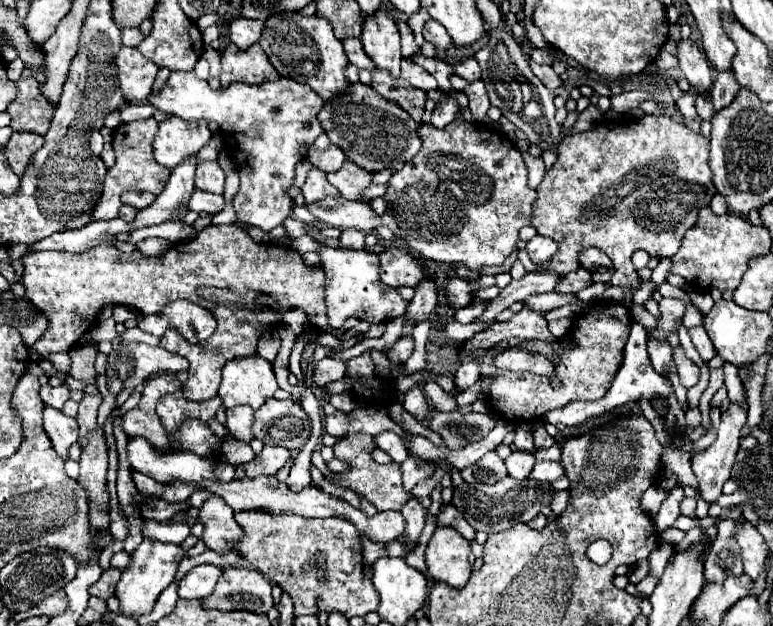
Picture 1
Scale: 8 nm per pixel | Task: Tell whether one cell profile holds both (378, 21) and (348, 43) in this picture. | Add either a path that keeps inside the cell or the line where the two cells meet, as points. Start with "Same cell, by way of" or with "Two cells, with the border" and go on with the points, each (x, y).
Two cells, with the border (360, 38), (363, 48), (367, 53), (367, 56), (371, 58), (372, 63), (376, 65), (376, 69)

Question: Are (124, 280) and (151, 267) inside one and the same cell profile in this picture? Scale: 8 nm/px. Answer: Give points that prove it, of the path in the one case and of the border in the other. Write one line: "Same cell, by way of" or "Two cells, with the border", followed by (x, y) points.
Same cell, by way of (138, 282)

